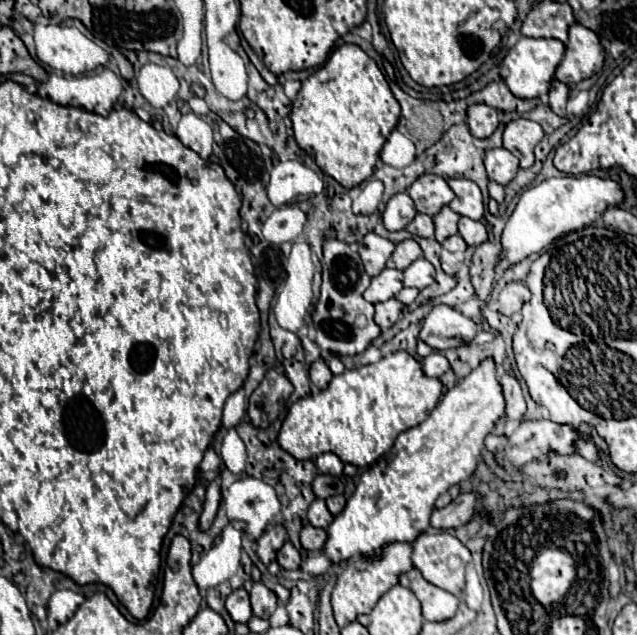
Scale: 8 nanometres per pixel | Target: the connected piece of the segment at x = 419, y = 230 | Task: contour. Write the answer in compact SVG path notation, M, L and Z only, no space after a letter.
M416 214L416 218L406 226L406 230L414 236L422 236L422 238L434 238L434 222L430 216L426 214Z

